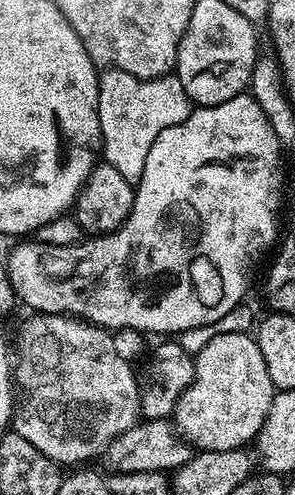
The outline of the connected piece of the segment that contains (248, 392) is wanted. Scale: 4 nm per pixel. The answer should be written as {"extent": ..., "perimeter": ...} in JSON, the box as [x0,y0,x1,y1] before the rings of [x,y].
{"extent":[173,330,275,451],"perimeter":[[[220,330],[217,337],[213,337],[213,341],[209,341],[209,345],[205,345],[205,349],[201,349],[198,355],[194,356],[195,360],[195,379],[189,385],[189,389],[185,391],[179,398],[175,406],[175,414],[173,422],[179,428],[180,434],[183,434],[199,451],[224,451],[225,449],[243,449],[248,446],[247,442],[254,440],[260,429],[265,425],[265,417],[269,417],[269,409],[275,400],[275,386],[269,377],[269,369],[265,369],[265,357],[261,357],[261,349],[255,344],[254,338],[250,334],[242,335],[239,331]]]}

